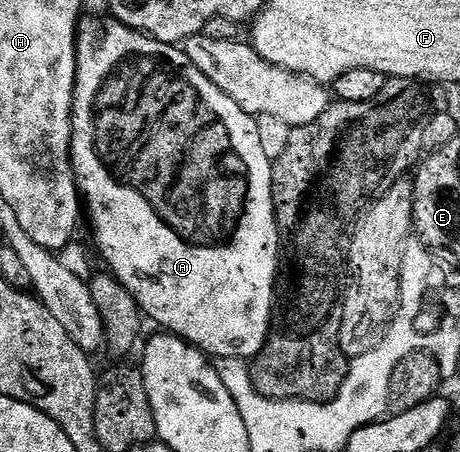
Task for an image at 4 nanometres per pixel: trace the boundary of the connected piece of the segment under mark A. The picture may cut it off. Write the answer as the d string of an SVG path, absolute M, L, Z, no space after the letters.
M84 17L80 20L79 27L76 28L76 84L74 85L74 105L72 106L72 168L76 174L76 185L80 189L83 202L86 204L86 215L92 218L92 231L96 234L96 243L100 246L100 255L108 262L107 270L114 278L126 288L138 301L141 312L148 315L157 323L157 328L171 333L177 339L184 339L191 343L193 347L203 351L205 355L213 360L218 359L243 359L251 361L260 354L261 349L266 345L269 331L273 325L274 300L278 295L278 272L282 267L282 238L279 225L276 222L276 206L272 200L272 165L273 160L266 157L266 152L262 150L262 140L258 137L258 125L256 119L250 113L246 113L206 73L202 73L190 61L190 57L179 46L171 43L163 43L157 39L151 39L148 35L143 35L140 31L135 31L127 27L125 23L119 23L117 19L111 17Z

